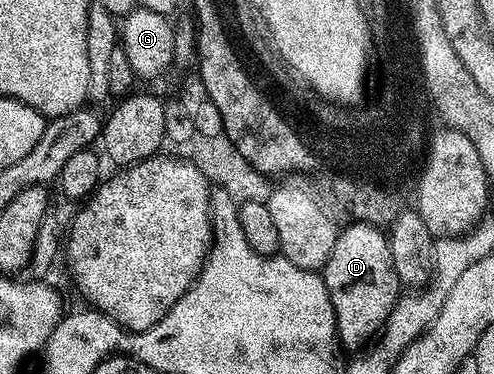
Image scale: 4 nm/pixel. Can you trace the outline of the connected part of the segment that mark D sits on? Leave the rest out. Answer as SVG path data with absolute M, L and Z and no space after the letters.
M368 221L350 222L340 228L335 249L331 249L331 257L323 268L323 278L335 309L337 336L342 348L364 348L384 327L391 309L395 309L398 299L403 294L401 278L395 273L395 261L391 261L391 249L386 232Z

